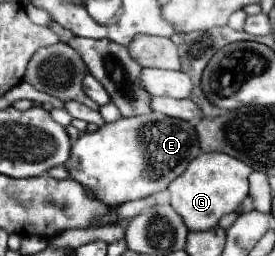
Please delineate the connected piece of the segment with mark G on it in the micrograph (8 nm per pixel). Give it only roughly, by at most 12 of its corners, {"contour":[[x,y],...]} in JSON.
{"contour":[[217,151],[169,185],[189,231],[213,229],[249,193],[253,169]]}

